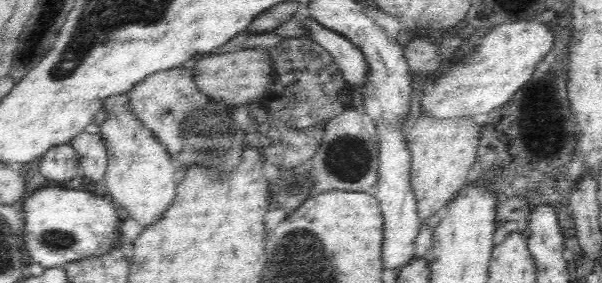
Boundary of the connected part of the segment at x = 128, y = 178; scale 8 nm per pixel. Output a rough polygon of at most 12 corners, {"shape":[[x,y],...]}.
{"shape":[[127,94],[103,101],[105,187],[143,228],[181,181]]}

